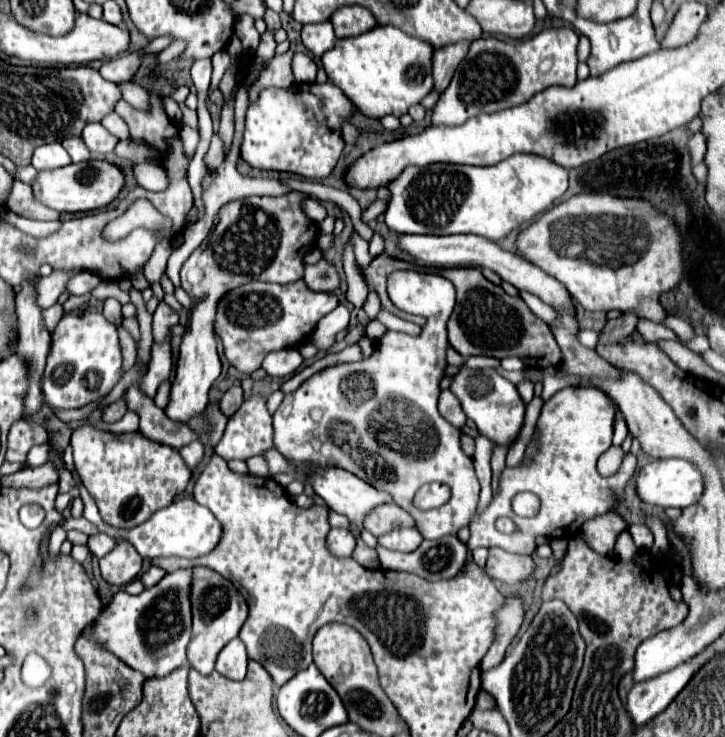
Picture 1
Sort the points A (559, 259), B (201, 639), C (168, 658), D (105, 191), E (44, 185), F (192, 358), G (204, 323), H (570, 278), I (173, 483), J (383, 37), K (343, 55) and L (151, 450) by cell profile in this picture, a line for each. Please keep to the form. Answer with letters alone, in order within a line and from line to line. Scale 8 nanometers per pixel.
A H
B
C
D E
F G
I L
J K

